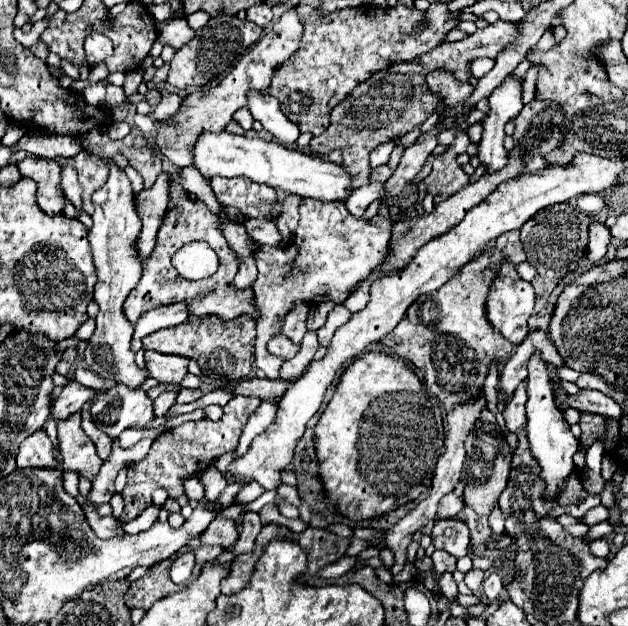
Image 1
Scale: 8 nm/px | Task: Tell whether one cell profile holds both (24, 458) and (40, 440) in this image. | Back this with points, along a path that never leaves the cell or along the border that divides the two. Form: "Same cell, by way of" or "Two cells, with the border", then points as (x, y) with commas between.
Same cell, by way of (27, 446)

